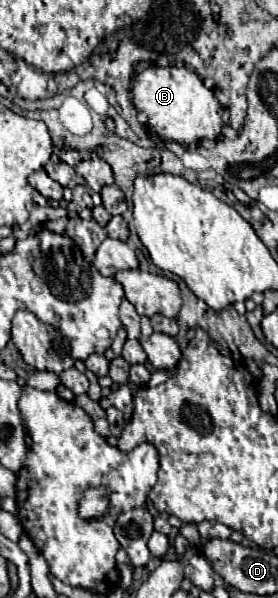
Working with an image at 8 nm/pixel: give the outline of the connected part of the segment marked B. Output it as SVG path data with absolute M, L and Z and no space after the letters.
M150 66L134 78L132 86L132 104L148 116L148 126L162 138L174 140L182 146L200 142L204 138L216 140L222 132L220 102L214 96L214 90L206 88L204 82L192 70L184 66Z

